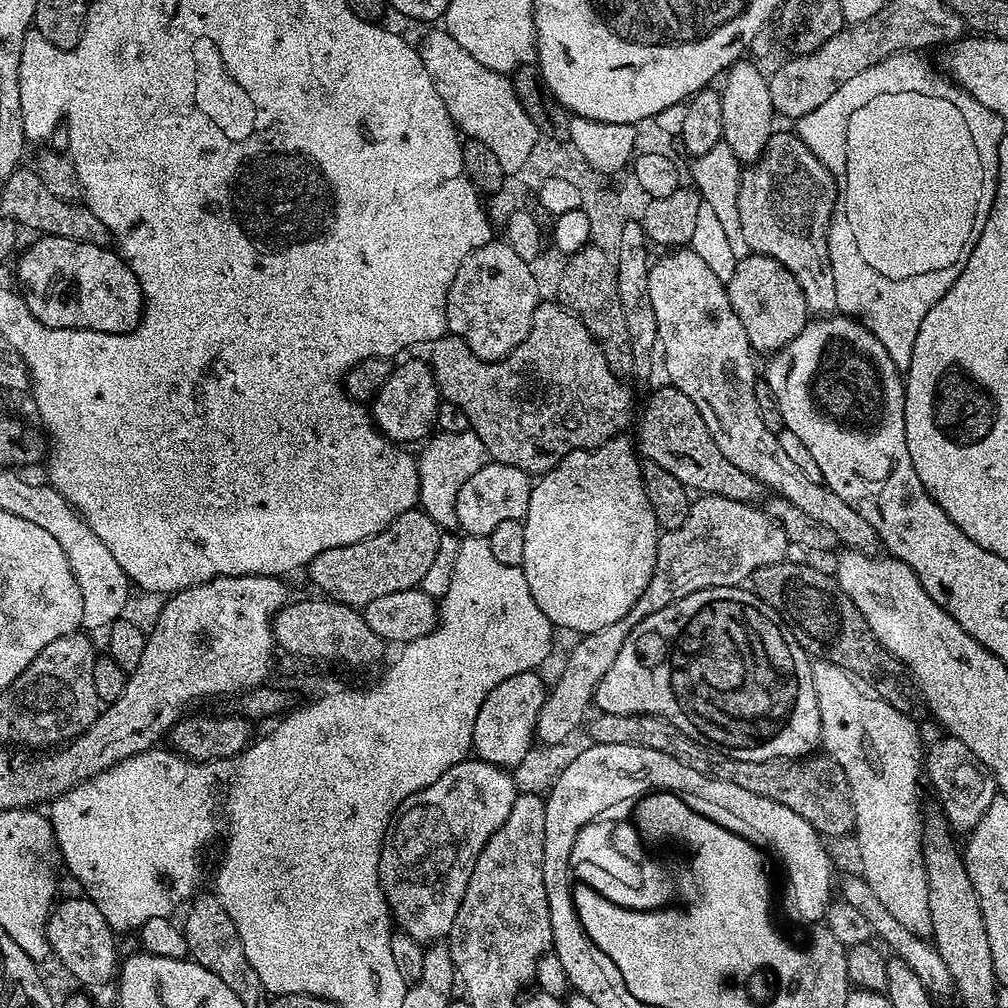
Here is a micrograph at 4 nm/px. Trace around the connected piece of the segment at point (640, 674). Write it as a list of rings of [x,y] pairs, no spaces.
[[[744,586],[735,588],[711,588],[698,590],[694,594],[686,594],[686,598],[678,598],[678,602],[670,602],[670,606],[662,606],[658,614],[650,614],[622,642],[622,650],[614,657],[610,670],[606,670],[602,682],[598,682],[595,703],[600,712],[610,714],[650,714],[661,716],[666,722],[678,726],[682,734],[694,738],[700,744],[707,744],[710,748],[718,748],[721,752],[730,754],[734,758],[742,758],[750,762],[762,762],[770,758],[797,759],[815,753],[821,747],[820,743],[820,715],[818,714],[818,698],[814,694],[814,678],[812,677],[813,661],[804,647],[792,636],[792,631],[784,625],[779,614],[767,602],[760,599],[755,592]]]

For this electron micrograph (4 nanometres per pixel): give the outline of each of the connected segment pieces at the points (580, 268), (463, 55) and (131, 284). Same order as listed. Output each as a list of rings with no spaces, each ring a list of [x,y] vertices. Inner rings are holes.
[[[593,246],[578,249],[576,253],[569,255],[564,261],[562,278],[559,279],[554,300],[560,307],[576,315],[582,326],[586,326],[586,330],[602,350],[606,366],[610,366],[612,373],[627,378],[634,372],[635,358],[632,356],[630,335],[626,330],[625,315],[619,301],[613,257]]]
[[[446,31],[427,36],[420,45],[425,75],[431,79],[433,91],[447,110],[451,123],[467,139],[483,142],[498,157],[505,174],[515,174],[529,157],[538,133],[530,114],[518,102],[512,81],[507,75],[488,69],[475,61]]]
[[[41,235],[15,261],[18,291],[24,297],[30,314],[51,328],[85,328],[106,334],[131,332],[144,315],[144,295],[138,278],[132,272],[128,261],[119,252],[109,247],[99,248],[86,242],[71,241],[70,238]]]

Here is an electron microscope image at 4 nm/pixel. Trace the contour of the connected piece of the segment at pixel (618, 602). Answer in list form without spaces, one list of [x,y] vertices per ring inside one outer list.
[[[621,434],[591,450],[587,448],[574,450],[570,454],[566,454],[566,458],[559,460],[549,472],[543,473],[533,483],[530,506],[522,521],[524,526],[524,562],[522,567],[526,574],[526,586],[530,586],[530,594],[534,594],[534,602],[538,602],[538,610],[542,610],[542,614],[546,614],[546,618],[554,626],[569,627],[586,633],[602,630],[602,626],[610,626],[613,622],[626,618],[626,614],[630,614],[630,606],[634,606],[634,602],[638,602],[638,598],[642,598],[642,590],[646,590],[646,586],[654,574],[654,562],[662,529],[656,523],[654,510],[650,510],[650,498],[646,498],[644,479],[640,473],[641,457],[638,455],[633,441],[631,439],[628,441],[628,438],[627,435]]]

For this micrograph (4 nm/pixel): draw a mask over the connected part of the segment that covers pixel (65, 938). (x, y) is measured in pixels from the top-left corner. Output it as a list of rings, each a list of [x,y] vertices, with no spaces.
[[[92,899],[64,900],[53,907],[52,913],[48,916],[48,941],[52,947],[52,956],[60,959],[68,967],[68,972],[76,980],[84,984],[104,984],[108,979],[115,977],[118,972],[118,956],[116,960],[116,940],[114,931],[102,916],[99,906]]]

